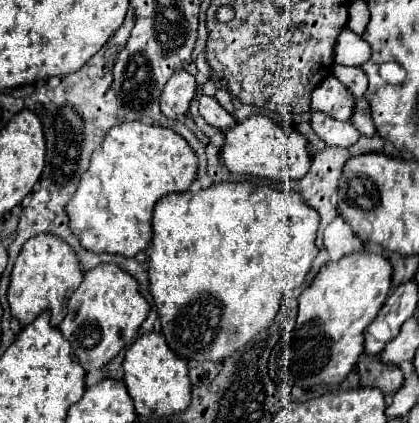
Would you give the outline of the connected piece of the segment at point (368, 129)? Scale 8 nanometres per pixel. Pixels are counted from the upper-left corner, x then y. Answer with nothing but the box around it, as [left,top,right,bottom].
[351,98,375,136]

